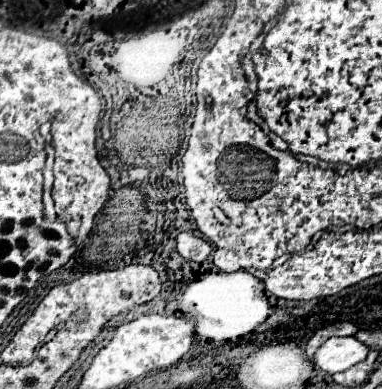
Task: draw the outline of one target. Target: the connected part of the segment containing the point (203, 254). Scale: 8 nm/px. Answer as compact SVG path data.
M181 232L177 236L177 252L187 258L187 260L195 260L195 262L203 262L209 254L211 254L211 244L203 238L197 238L191 232Z

